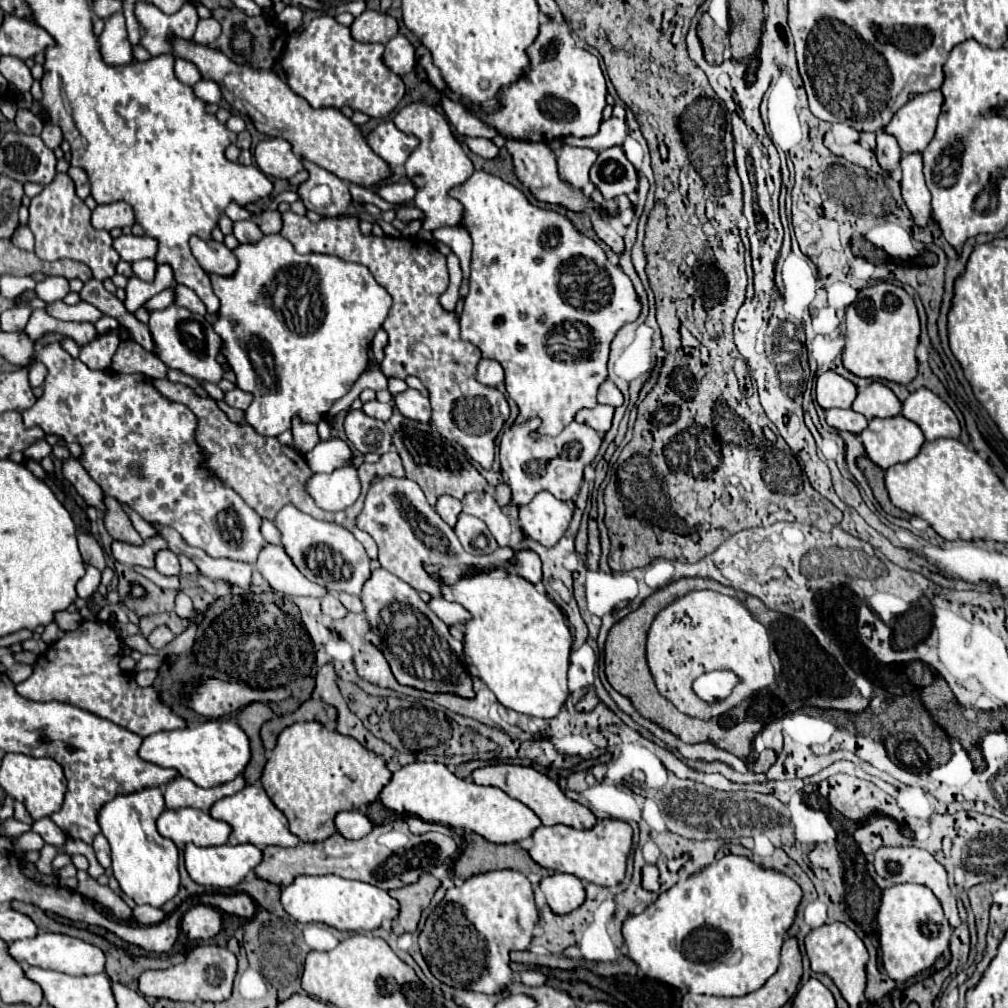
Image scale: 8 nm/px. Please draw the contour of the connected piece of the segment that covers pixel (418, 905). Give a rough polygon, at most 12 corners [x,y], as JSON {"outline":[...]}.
{"outline":[[438,878],[390,892],[400,902],[394,934],[416,932],[420,914],[430,904]]}

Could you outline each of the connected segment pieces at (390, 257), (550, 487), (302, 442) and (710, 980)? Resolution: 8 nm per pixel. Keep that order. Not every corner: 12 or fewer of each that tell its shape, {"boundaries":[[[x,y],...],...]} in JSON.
{"boundaries":[[[284,212],[300,254],[362,264],[392,294],[380,364],[418,376],[432,426],[490,470],[510,416],[482,352],[438,302],[446,256]],[[516,420],[500,464],[518,506],[540,490],[570,502],[602,444],[588,424],[530,438]],[[292,422],[294,448],[308,452],[320,442],[316,424]],[[730,854],[624,922],[678,990],[744,996],[776,972],[800,886]]]}

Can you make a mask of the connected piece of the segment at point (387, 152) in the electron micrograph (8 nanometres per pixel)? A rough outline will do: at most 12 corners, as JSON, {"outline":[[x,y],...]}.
{"outline":[[394,122],[378,124],[366,142],[394,170],[404,166],[418,138]]}

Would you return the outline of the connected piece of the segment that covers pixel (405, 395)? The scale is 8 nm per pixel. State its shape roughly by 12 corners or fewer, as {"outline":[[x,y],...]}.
{"outline":[[404,390],[396,406],[406,418],[430,422],[430,400]]}

